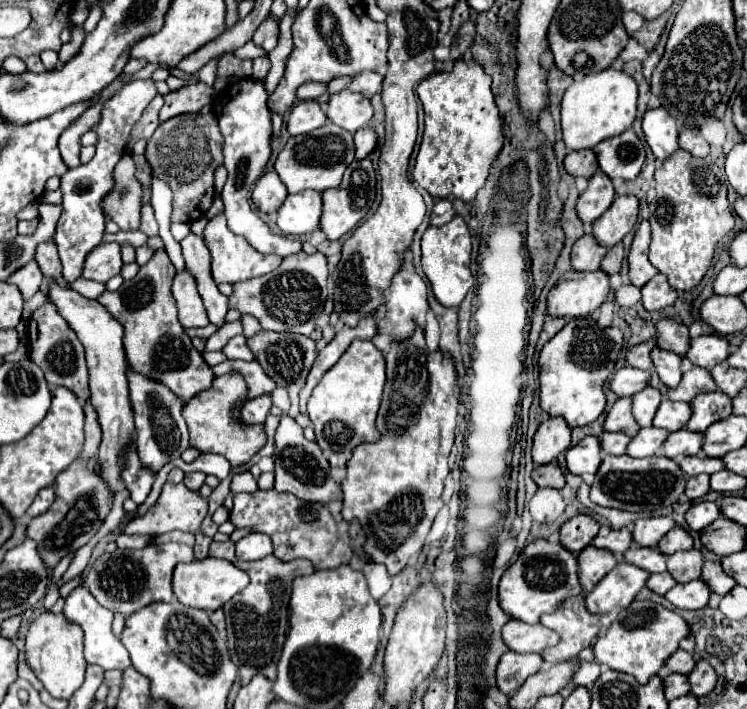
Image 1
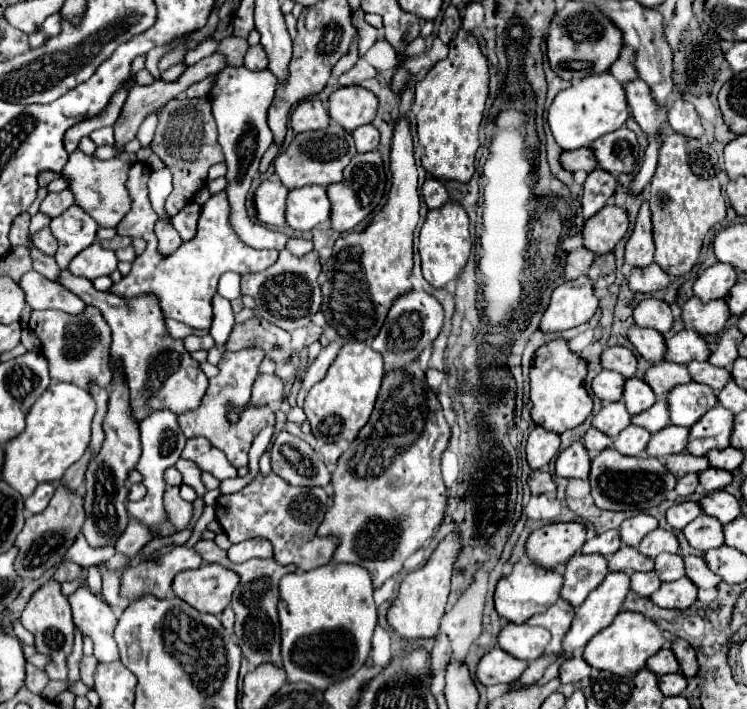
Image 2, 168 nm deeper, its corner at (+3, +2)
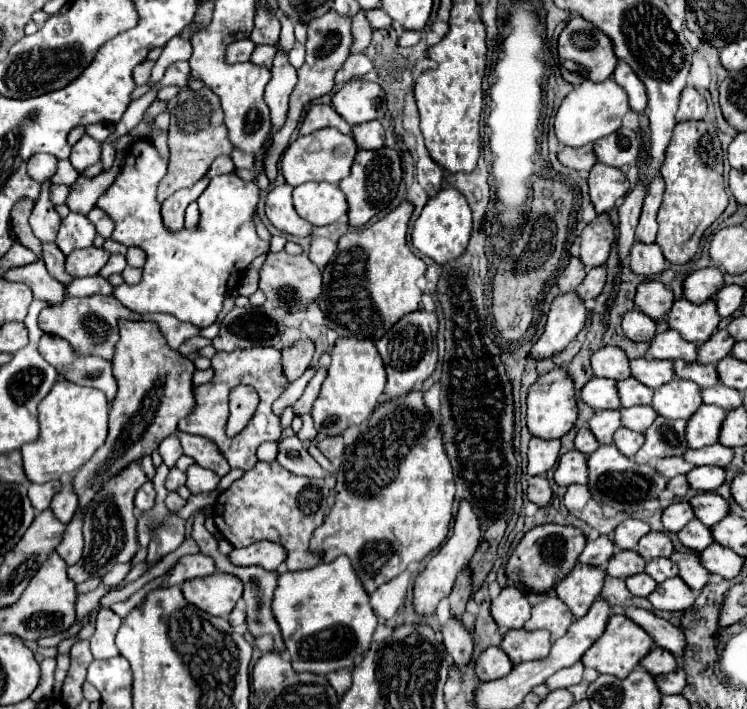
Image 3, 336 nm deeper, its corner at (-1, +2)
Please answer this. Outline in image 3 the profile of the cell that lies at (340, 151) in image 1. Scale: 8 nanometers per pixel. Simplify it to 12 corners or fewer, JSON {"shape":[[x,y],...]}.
{"shape":[[336,128],[300,136],[282,156],[290,186],[338,184],[358,146]]}

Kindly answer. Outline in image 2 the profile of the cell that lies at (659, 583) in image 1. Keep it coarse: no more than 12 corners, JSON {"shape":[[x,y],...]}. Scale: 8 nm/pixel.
{"shape":[[634,572],[630,588],[652,596],[662,586],[656,572]]}

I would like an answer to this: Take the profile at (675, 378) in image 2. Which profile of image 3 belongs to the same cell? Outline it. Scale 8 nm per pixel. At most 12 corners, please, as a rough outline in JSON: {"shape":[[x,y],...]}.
{"shape":[[630,360],[632,378],[656,390],[674,378],[670,360]]}

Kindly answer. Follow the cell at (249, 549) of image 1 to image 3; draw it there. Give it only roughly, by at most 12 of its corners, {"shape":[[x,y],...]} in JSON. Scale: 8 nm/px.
{"shape":[[256,542],[234,548],[236,566],[262,566],[276,572],[286,560],[280,544]]}

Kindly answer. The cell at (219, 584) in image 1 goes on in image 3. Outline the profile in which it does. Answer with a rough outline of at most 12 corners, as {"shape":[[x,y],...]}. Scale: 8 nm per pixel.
{"shape":[[232,574],[182,584],[190,604],[224,618],[242,596]]}

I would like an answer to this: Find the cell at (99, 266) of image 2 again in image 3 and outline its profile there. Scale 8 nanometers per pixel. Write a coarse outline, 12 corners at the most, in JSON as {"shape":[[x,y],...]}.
{"shape":[[84,248],[66,256],[70,276],[96,276],[108,262],[104,248]]}

